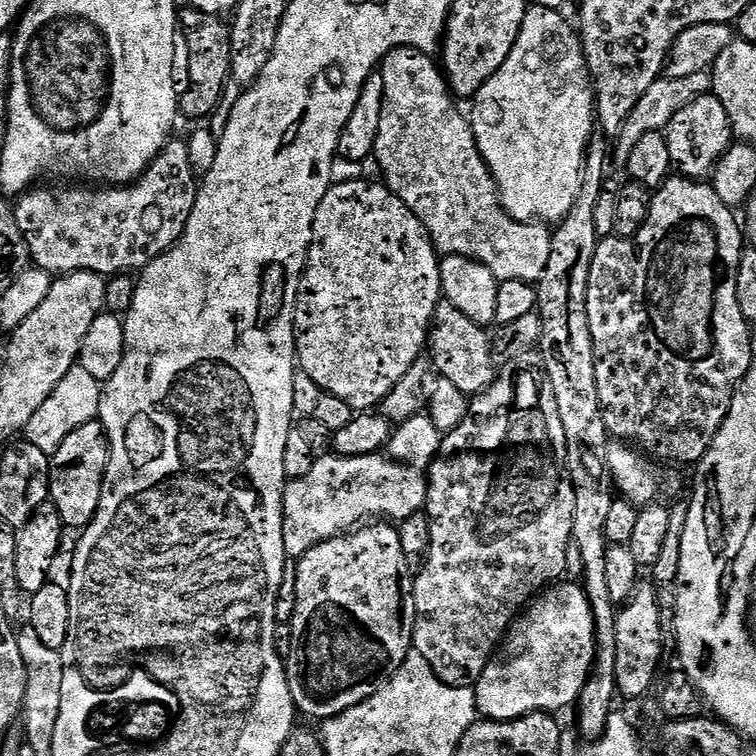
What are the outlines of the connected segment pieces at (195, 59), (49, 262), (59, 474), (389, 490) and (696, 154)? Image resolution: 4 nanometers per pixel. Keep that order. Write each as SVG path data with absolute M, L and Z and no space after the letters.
M184 6L178 12L178 32L182 37L182 48L188 51L188 92L178 96L178 112L181 117L189 116L200 120L208 116L220 104L224 87L230 84L232 75L232 29L223 24L219 15L203 13L191 6Z
M172 138L140 179L127 186L100 186L97 192L91 192L88 186L44 187L48 186L33 187L14 204L18 230L22 230L22 238L26 238L31 263L54 278L69 276L71 272L96 272L99 276L111 278L143 270L178 243L196 201L198 176L190 166L187 139Z
M99 419L78 427L51 453L48 465L48 495L65 529L83 530L100 508L102 486L108 475L108 433Z
M384 454L360 457L321 455L306 478L288 480L284 485L284 555L288 558L304 556L314 546L337 539L341 534L363 525L369 518L387 518L392 522L405 520L421 511L427 503L428 482L425 473L411 468L409 464L400 464Z
M715 94L699 96L694 98L694 102L682 106L663 135L675 171L685 178L711 177L716 165L734 144L732 123L726 114L726 106L718 102Z

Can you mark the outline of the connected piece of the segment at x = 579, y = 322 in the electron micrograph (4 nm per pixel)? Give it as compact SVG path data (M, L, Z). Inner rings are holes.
M593 131L592 138L588 141L588 153L584 156L584 169L580 172L578 198L574 198L574 206L570 206L570 210L564 215L563 220L555 225L552 232L550 262L546 262L546 270L538 282L538 313L542 326L538 351L544 360L544 372L550 378L550 386L554 386L554 398L558 402L558 414L562 418L562 430L566 430L568 477L572 479L574 486L572 543L578 546L578 551L582 554L582 566L584 567L582 587L590 602L590 610L594 614L594 626L596 627L596 660L592 664L592 673L588 675L586 686L582 686L580 699L574 705L576 720L580 723L581 733L579 732L579 735L588 742L598 739L604 733L608 719L614 714L612 703L618 700L616 690L616 614L618 606L610 598L610 586L606 586L606 550L610 547L606 538L606 521L610 515L610 506L614 506L617 497L614 495L612 472L608 468L610 437L608 428L604 424L604 412L600 408L600 399L598 398L596 359L590 338L588 311L586 310L590 266L594 262L596 246L602 239L598 230L594 230L594 206L598 206L598 198L606 191L604 175L608 172L608 160L610 164L609 141L603 132Z

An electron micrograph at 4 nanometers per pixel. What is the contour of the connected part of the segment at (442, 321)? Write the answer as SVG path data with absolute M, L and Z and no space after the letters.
M443 298L438 302L432 315L432 325L428 327L426 352L439 379L454 382L458 390L469 394L482 393L497 380L498 360L493 355L489 333L484 332L487 331L481 325L470 322L470 318L466 318L466 314L458 310L458 306Z

